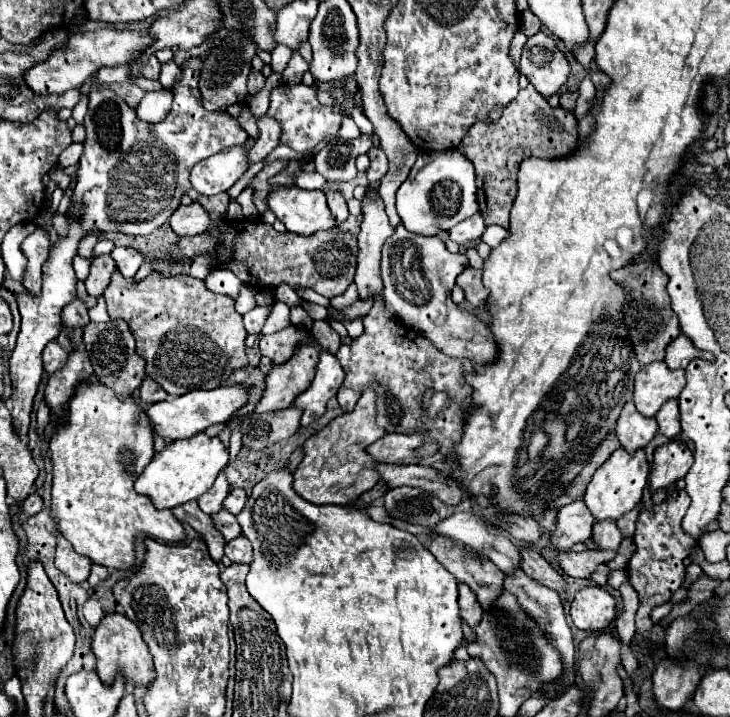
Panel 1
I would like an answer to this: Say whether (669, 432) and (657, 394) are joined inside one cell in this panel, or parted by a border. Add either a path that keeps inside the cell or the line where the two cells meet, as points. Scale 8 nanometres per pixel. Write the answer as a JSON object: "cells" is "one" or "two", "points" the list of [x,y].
{"cells":"two","points":[[654,418],[658,410],[668,400],[677,399]]}

